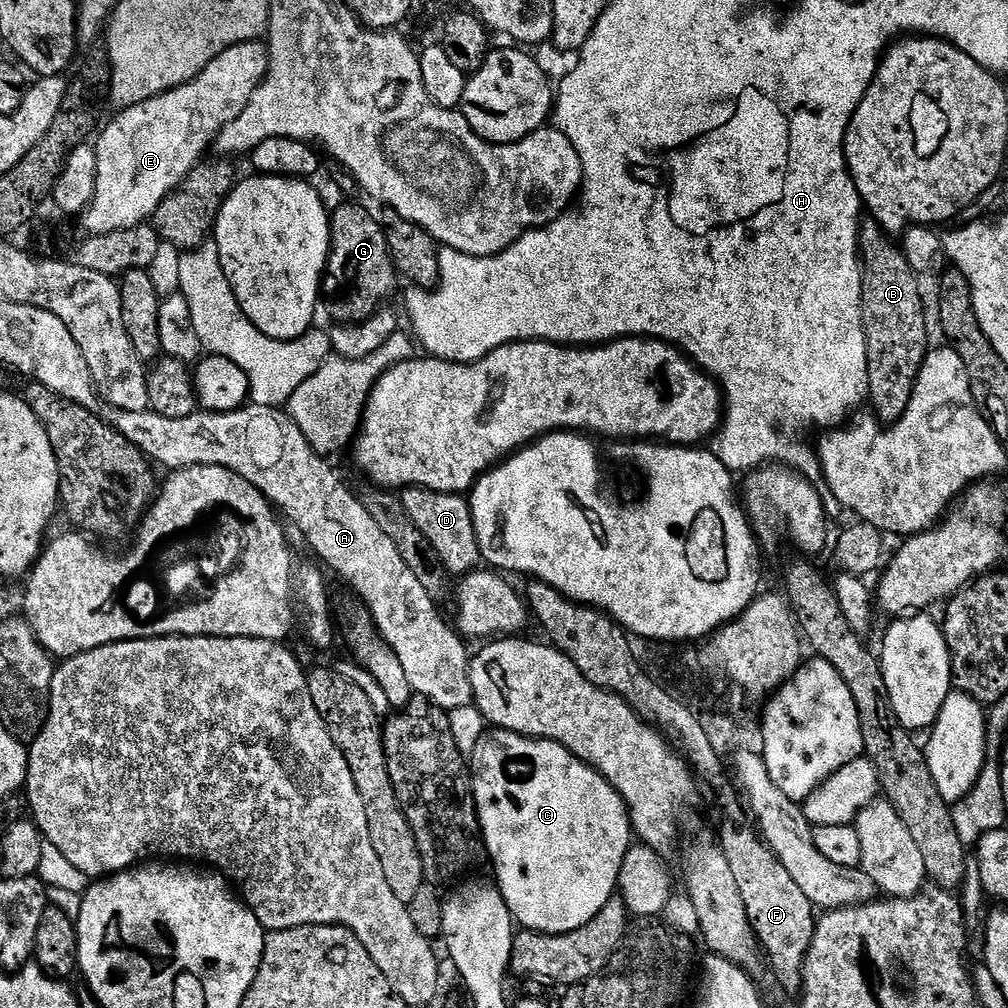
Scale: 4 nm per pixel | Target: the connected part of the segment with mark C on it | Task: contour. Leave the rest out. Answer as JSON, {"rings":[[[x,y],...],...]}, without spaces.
{"rings":[[[503,730],[485,731],[484,739],[476,747],[474,753],[474,791],[476,794],[476,813],[480,816],[480,831],[484,833],[484,845],[488,847],[488,859],[491,867],[496,867],[495,883],[506,898],[506,906],[512,912],[513,921],[521,929],[534,932],[569,932],[578,930],[606,906],[608,900],[613,899],[620,883],[622,858],[626,858],[628,849],[634,843],[632,822],[628,818],[628,807],[624,800],[589,764],[583,764],[577,756],[570,754],[562,745],[553,740],[537,740],[530,736],[521,736],[519,732]]]}

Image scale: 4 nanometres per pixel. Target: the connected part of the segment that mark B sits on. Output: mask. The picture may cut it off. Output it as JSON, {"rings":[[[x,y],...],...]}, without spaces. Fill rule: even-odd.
{"rings":[[[868,218],[861,223],[860,267],[864,273],[864,341],[866,342],[866,354],[868,355],[868,400],[870,401],[871,411],[881,425],[884,426],[896,423],[906,414],[906,410],[910,406],[910,398],[914,394],[914,386],[920,373],[920,367],[924,365],[924,360],[930,351],[930,343],[928,344],[928,320],[924,317],[924,296],[920,293],[921,277],[917,276],[914,269],[910,266],[910,262],[906,262],[903,247],[897,241],[895,244],[888,236],[891,235],[880,227],[880,223],[877,220]]]}

